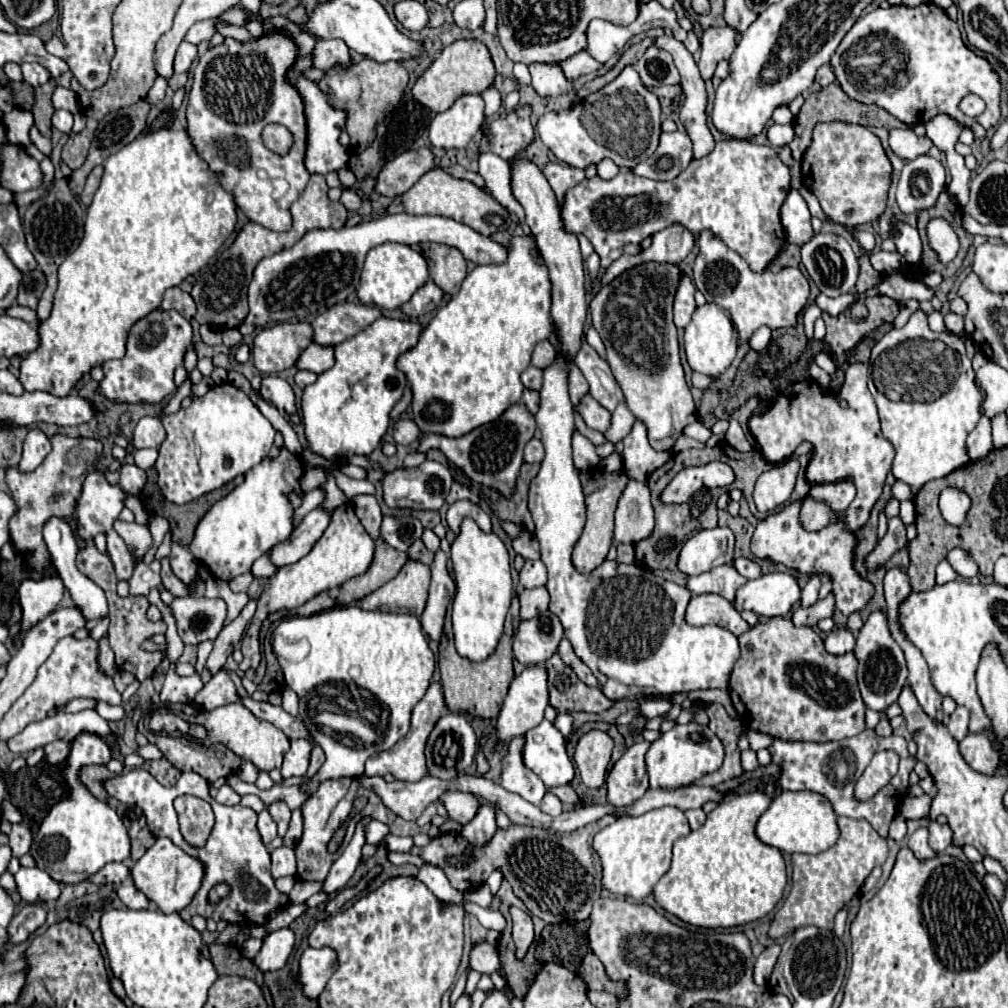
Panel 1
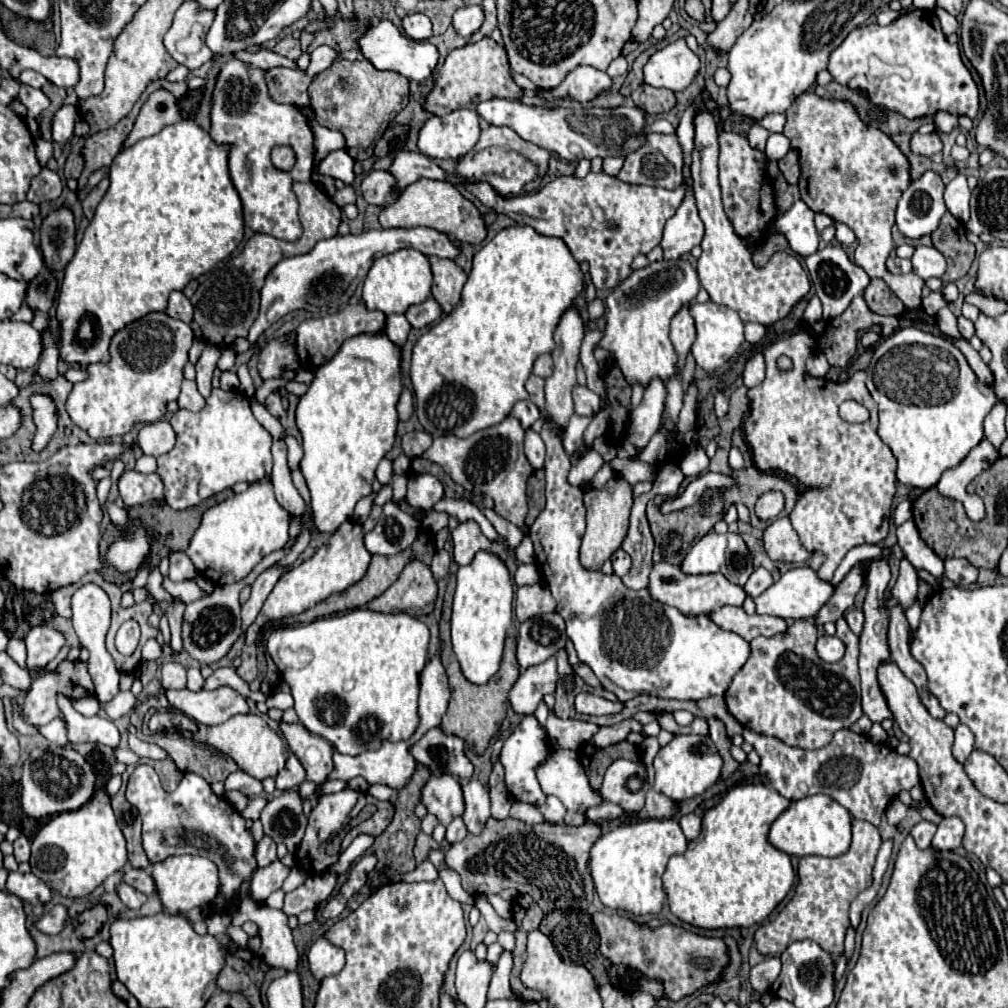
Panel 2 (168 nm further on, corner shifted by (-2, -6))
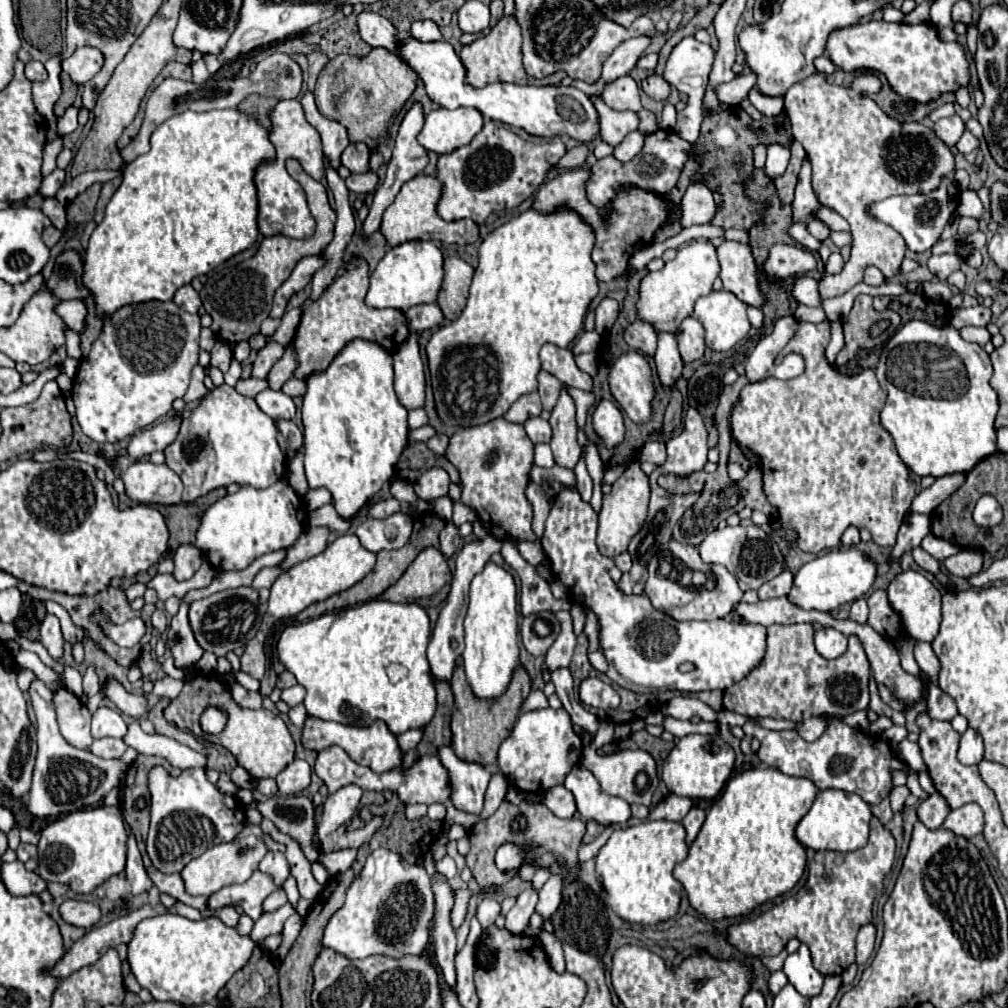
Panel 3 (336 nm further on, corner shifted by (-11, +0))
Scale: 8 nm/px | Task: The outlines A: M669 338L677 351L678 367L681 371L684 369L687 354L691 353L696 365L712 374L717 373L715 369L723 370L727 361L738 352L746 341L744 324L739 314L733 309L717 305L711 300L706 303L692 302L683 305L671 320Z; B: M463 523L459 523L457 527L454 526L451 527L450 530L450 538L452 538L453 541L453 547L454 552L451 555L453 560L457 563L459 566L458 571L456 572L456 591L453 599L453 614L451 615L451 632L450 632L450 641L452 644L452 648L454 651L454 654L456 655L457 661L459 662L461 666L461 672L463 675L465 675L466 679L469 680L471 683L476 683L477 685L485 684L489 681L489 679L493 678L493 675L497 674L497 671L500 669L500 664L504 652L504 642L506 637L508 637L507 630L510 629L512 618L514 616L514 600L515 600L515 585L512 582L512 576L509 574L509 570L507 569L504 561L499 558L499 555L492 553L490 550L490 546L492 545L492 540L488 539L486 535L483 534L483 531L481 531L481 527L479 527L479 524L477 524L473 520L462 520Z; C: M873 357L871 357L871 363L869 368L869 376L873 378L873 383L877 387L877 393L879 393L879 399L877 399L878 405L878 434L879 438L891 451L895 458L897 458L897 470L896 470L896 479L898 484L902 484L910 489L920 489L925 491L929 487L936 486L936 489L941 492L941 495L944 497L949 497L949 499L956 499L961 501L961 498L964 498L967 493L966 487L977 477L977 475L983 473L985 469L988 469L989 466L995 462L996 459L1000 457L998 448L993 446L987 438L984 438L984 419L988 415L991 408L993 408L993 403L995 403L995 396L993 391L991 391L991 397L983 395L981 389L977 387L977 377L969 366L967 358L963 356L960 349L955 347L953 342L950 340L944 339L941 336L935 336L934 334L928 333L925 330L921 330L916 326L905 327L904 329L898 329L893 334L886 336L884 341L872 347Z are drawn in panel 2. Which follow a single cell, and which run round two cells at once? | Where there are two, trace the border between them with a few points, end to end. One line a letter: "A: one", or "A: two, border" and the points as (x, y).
A: two, border (690, 304), (689, 311), (695, 327), (695, 338), (689, 349), (690, 352)
B: two, border (489, 550), (479, 550), (467, 564), (459, 566)
C: two, border (983, 437), (954, 467), (947, 469), (940, 476), (936, 485)

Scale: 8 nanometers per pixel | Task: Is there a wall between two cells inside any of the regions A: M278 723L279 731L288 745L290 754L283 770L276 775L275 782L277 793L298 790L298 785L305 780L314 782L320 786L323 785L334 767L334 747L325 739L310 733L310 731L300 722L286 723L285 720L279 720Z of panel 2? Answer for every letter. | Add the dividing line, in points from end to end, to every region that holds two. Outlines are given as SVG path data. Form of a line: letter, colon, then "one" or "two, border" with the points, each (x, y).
A: two, border (290, 752), (301, 763), (307, 779)

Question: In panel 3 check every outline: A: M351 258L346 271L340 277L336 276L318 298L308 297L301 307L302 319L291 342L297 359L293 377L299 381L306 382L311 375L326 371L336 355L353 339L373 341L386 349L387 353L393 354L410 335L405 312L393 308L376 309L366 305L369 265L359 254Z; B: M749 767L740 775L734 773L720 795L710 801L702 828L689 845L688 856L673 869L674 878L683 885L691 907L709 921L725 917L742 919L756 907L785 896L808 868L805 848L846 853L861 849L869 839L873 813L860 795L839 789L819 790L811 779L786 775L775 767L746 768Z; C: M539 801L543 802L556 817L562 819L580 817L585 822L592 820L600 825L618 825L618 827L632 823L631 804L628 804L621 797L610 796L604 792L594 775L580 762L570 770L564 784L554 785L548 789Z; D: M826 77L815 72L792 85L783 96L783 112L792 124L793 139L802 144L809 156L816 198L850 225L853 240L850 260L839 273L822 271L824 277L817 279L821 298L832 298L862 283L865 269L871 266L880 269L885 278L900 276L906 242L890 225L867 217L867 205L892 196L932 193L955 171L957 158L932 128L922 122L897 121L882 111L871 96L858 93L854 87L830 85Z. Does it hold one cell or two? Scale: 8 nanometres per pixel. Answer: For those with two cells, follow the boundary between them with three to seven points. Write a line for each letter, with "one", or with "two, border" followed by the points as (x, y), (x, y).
A: one
B: two, border (819, 790), (795, 828), (795, 836), (805, 847)
C: two, border (564, 784), (575, 800), (578, 816)
D: one

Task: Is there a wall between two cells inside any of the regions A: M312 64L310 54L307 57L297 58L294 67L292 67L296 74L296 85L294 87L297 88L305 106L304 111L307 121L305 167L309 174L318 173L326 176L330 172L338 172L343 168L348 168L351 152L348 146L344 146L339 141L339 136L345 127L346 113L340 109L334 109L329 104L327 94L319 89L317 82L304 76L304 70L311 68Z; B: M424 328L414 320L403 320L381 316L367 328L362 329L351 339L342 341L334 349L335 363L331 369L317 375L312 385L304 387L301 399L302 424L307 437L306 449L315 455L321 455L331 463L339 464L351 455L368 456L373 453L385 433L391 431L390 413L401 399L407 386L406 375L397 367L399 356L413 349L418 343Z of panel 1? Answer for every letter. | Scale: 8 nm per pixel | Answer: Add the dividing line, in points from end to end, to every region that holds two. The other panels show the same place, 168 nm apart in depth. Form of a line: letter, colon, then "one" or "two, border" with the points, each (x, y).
A: one
B: one

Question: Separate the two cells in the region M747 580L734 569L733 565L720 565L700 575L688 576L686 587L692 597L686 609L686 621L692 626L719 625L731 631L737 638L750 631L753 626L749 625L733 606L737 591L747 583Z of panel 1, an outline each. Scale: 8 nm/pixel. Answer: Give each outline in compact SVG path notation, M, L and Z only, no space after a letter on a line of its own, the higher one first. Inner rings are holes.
M720 565L700 575L688 576L686 587L692 596L717 594L734 602L737 591L747 583L747 580L733 565Z
M717 594L692 596L686 609L686 621L692 626L719 625L737 638L753 628L741 617L733 602Z

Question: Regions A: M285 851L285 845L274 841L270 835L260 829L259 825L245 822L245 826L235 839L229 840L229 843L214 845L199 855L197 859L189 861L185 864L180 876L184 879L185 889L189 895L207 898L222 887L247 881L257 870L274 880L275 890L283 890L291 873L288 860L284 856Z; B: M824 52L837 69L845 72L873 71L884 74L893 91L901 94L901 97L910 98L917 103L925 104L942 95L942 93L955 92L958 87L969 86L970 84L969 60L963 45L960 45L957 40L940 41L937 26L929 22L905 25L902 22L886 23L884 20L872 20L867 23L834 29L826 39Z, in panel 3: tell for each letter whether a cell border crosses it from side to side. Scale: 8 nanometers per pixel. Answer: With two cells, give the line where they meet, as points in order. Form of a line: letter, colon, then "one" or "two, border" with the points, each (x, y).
A: two, border (283, 853), (278, 850), (270, 850), (259, 861), (258, 869)
B: one

